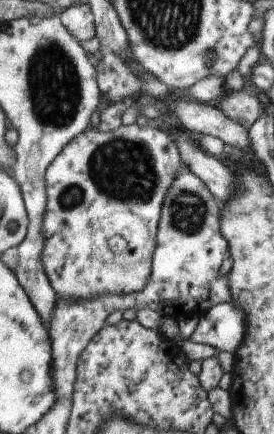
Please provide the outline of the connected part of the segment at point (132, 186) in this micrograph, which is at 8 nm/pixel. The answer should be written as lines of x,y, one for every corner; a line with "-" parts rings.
120,125
110,132
89,127
45,171
45,244
41,260
55,298
85,299
100,293
130,293
147,282
162,200
173,178
186,170
169,134
150,126

